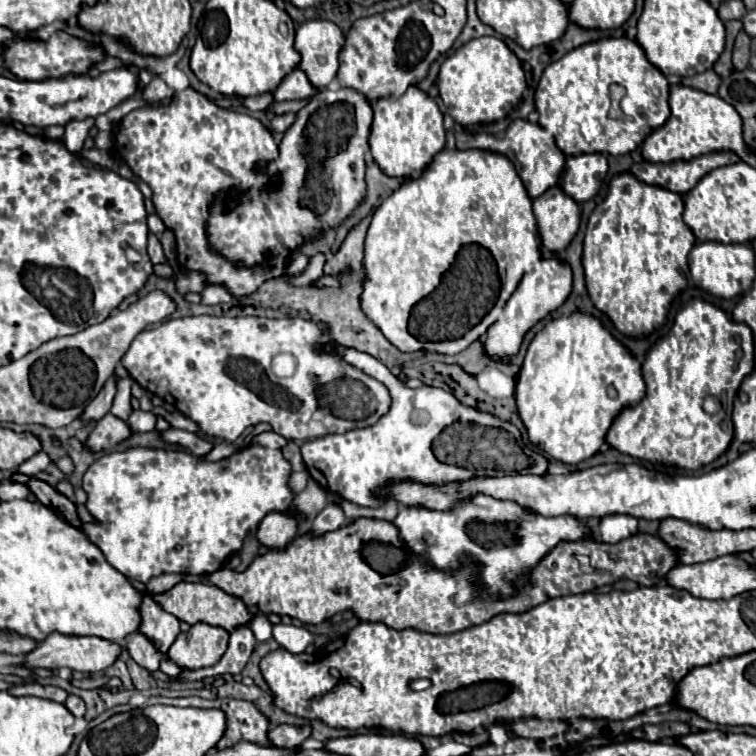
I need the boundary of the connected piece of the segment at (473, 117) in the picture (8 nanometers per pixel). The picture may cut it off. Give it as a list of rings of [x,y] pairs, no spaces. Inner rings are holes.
[[[479,37],[459,47],[441,63],[437,87],[445,113],[465,127],[499,121],[503,107],[511,111],[521,101],[527,85],[521,61],[515,53],[497,37]]]

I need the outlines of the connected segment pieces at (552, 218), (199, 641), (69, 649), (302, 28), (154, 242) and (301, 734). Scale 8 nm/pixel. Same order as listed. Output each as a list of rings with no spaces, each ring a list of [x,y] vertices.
[[[551,187],[533,199],[533,215],[541,243],[553,253],[563,251],[579,229],[579,207],[571,197],[561,193],[561,187]]]
[[[207,623],[193,625],[187,633],[179,633],[167,651],[167,659],[181,669],[203,669],[215,665],[227,649],[229,633]]]
[[[51,633],[43,643],[37,645],[35,651],[27,655],[27,667],[45,667],[45,669],[59,669],[69,667],[73,671],[85,671],[85,673],[97,673],[101,669],[111,667],[123,653],[123,647],[101,639],[101,637],[75,637],[75,635],[63,635],[63,633]]]
[[[307,21],[299,25],[295,35],[295,49],[301,53],[299,69],[315,89],[323,89],[335,79],[343,43],[341,29],[331,21]]]
[[[149,233],[147,253],[149,253],[149,259],[151,259],[151,263],[153,263],[153,265],[157,265],[157,263],[163,263],[163,261],[165,261],[165,255],[163,255],[163,247],[161,247],[161,243],[159,243],[157,235],[153,235],[153,233]]]
[[[277,725],[275,729],[269,729],[269,741],[271,741],[271,745],[277,745],[281,749],[297,749],[297,745],[303,745],[303,741],[309,735],[311,735],[311,727]]]

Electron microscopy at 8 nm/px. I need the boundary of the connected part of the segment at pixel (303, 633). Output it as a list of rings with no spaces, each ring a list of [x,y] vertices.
[[[277,623],[273,625],[273,639],[287,651],[291,653],[303,653],[307,645],[322,645],[329,642],[323,635],[311,633],[307,627],[297,627],[297,625],[285,625]]]

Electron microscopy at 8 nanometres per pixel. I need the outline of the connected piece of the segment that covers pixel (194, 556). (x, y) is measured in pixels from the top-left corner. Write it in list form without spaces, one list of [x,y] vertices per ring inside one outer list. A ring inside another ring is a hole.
[[[251,445],[227,459],[221,461],[201,461],[199,457],[191,455],[191,453],[183,453],[183,451],[171,451],[171,449],[129,449],[129,451],[115,451],[109,455],[103,455],[101,459],[97,459],[89,471],[83,477],[83,489],[87,491],[87,501],[85,506],[87,511],[91,513],[93,519],[97,519],[99,523],[83,523],[81,529],[85,531],[85,535],[105,553],[107,561],[125,577],[135,579],[135,581],[143,581],[147,583],[151,577],[157,577],[161,573],[191,573],[191,575],[203,575],[203,573],[213,573],[217,569],[221,569],[225,565],[225,559],[239,551],[243,545],[243,539],[247,533],[255,533],[259,521],[271,513],[271,511],[287,511],[287,509],[295,509],[293,507],[293,491],[289,489],[287,481],[289,481],[289,473],[291,473],[291,465],[289,461],[281,455],[279,449],[265,449],[259,445]]]

